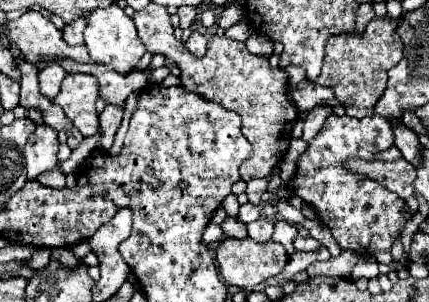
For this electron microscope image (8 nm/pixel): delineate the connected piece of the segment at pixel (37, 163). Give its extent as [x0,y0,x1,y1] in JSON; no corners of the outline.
[23,126,57,180]

